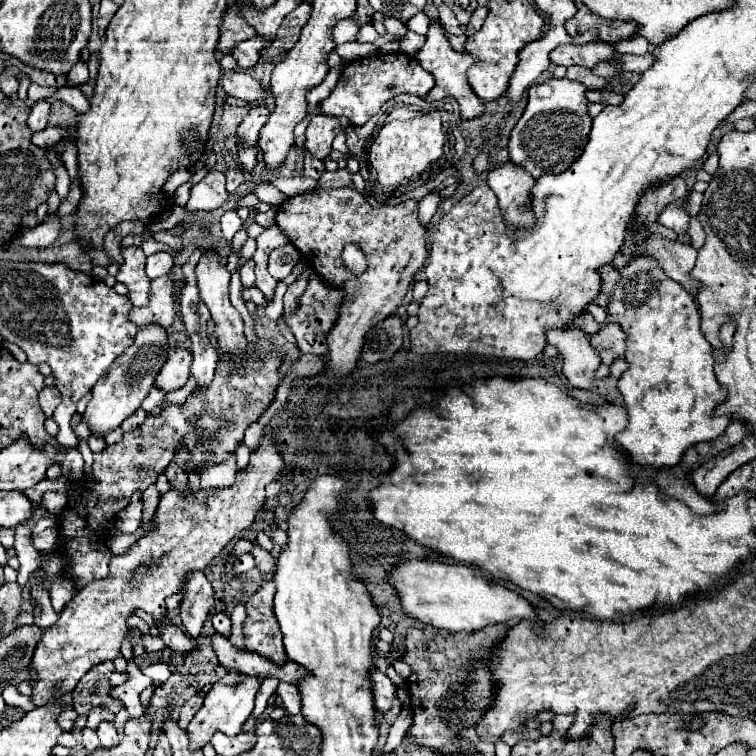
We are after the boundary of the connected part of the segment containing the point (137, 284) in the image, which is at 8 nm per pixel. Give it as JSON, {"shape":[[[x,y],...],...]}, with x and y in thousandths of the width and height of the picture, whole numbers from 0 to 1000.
{"shape":[[[168,327],[163,329],[163,343],[165,345],[155,361],[155,372],[168,377],[176,403],[192,406],[200,385],[200,369],[192,361],[192,335],[187,327]]]}

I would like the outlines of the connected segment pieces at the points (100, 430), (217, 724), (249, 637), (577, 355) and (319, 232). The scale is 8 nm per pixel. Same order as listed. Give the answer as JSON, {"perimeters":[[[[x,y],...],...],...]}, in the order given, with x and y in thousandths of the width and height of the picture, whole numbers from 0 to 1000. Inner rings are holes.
{"perimeters":[[[[187,433],[181,438],[179,454],[168,459],[168,464],[152,475],[149,485],[139,491],[139,496],[126,507],[123,525],[115,533],[110,546],[110,557],[118,562],[120,573],[131,581],[139,581],[139,573],[160,565],[160,560],[187,538],[187,530],[194,525],[200,512],[205,509],[205,499],[216,480],[221,478],[221,438],[213,433]]],[[[306,885],[295,898],[282,903],[279,914],[271,922],[269,935],[261,940],[261,946],[253,951],[247,970],[253,972],[253,988],[269,988],[271,983],[279,980],[279,972],[284,967],[292,970],[319,970],[319,959],[324,951],[332,946],[337,935],[337,919],[345,909],[345,896],[332,896],[332,893],[319,893],[313,885]]],[[[351,769],[351,774],[327,795],[327,821],[321,829],[324,856],[329,861],[340,861],[364,877],[377,877],[377,858],[369,835],[369,824],[361,813],[361,787],[364,771]]],[[[726,435],[724,454],[737,459],[745,472],[745,496],[750,499],[755,512],[782,515],[784,512],[784,493],[795,483],[790,464],[782,459],[774,438],[769,435]]],[[[470,245],[451,250],[417,250],[390,261],[380,261],[366,276],[366,298],[380,311],[380,316],[393,327],[403,348],[430,369],[440,382],[451,382],[454,398],[446,406],[448,417],[443,430],[430,446],[435,470],[430,475],[427,499],[451,499],[470,488],[478,470],[483,440],[517,419],[533,401],[549,364],[560,356],[565,335],[567,303],[552,290],[549,266],[536,266],[522,274],[496,276],[485,263],[470,250]],[[459,321],[475,321],[488,343],[488,358],[478,366],[456,361],[451,351],[451,332]]]]}

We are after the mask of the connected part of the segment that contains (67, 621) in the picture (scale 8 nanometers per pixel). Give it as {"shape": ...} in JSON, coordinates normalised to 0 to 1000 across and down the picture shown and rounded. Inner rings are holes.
{"shape":[[[351,575],[343,583],[343,591],[337,597],[332,597],[332,607],[329,615],[324,620],[316,620],[311,626],[311,639],[306,644],[295,644],[295,647],[263,647],[255,649],[253,642],[247,642],[245,649],[234,649],[234,647],[224,647],[221,652],[213,655],[210,671],[205,676],[205,702],[189,708],[176,724],[171,724],[163,734],[152,734],[144,745],[144,761],[139,766],[115,771],[107,782],[102,782],[102,787],[86,800],[86,806],[78,811],[78,819],[73,827],[62,829],[52,853],[46,856],[44,872],[41,872],[41,885],[49,890],[49,898],[41,898],[41,927],[46,930],[46,935],[57,933],[62,927],[62,914],[67,909],[73,909],[73,903],[78,903],[78,898],[83,898],[83,917],[97,914],[97,909],[102,906],[102,901],[128,877],[142,874],[142,872],[155,872],[160,869],[160,851],[165,837],[171,835],[165,819],[168,813],[173,813],[179,806],[189,806],[194,813],[200,813],[202,819],[213,819],[218,813],[218,790],[239,782],[242,766],[247,755],[261,755],[261,753],[271,753],[295,726],[298,721],[313,710],[321,700],[327,700],[340,676],[348,673],[351,668],[351,644],[358,636],[366,636],[372,631],[377,620],[377,610],[374,602],[364,586],[361,575]],[[189,739],[194,739],[194,747],[213,739],[210,753],[208,755],[197,755],[194,747],[189,753],[184,753],[184,745],[189,745]],[[187,755],[189,758],[189,769],[179,769],[176,758]]]}

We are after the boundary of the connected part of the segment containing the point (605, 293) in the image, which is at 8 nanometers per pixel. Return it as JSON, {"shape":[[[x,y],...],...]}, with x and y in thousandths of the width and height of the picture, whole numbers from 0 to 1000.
{"shape":[[[798,351],[798,353],[792,356],[792,364],[795,364],[795,385],[792,385],[792,390],[787,393],[784,401],[792,403],[792,406],[800,406],[800,403],[803,403],[803,396],[808,393],[808,385],[811,385],[813,372],[819,369],[819,361],[816,361],[816,356],[808,353],[808,351]]]}

